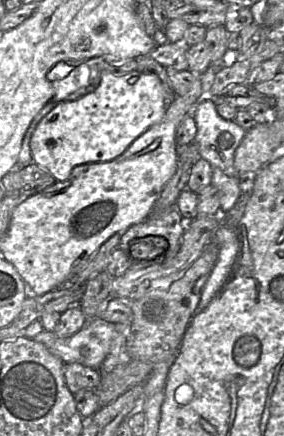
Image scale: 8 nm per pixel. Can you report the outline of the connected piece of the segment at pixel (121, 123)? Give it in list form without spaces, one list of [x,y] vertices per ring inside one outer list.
[[[102,71],[100,73],[100,81],[99,84],[92,90],[90,90],[86,95],[80,97],[74,101],[62,101],[59,102],[52,111],[50,111],[37,125],[36,129],[34,130],[31,140],[30,140],[30,149],[32,152],[32,162],[38,164],[43,169],[48,170],[52,176],[56,179],[56,181],[65,181],[71,174],[72,169],[75,166],[86,164],[86,163],[93,163],[93,162],[106,162],[111,161],[121,155],[129,145],[142,133],[148,130],[153,125],[159,123],[166,111],[166,91],[163,87],[163,84],[159,77],[154,74],[148,74],[138,71],[128,72],[121,76],[116,76],[115,74],[109,71]]]

